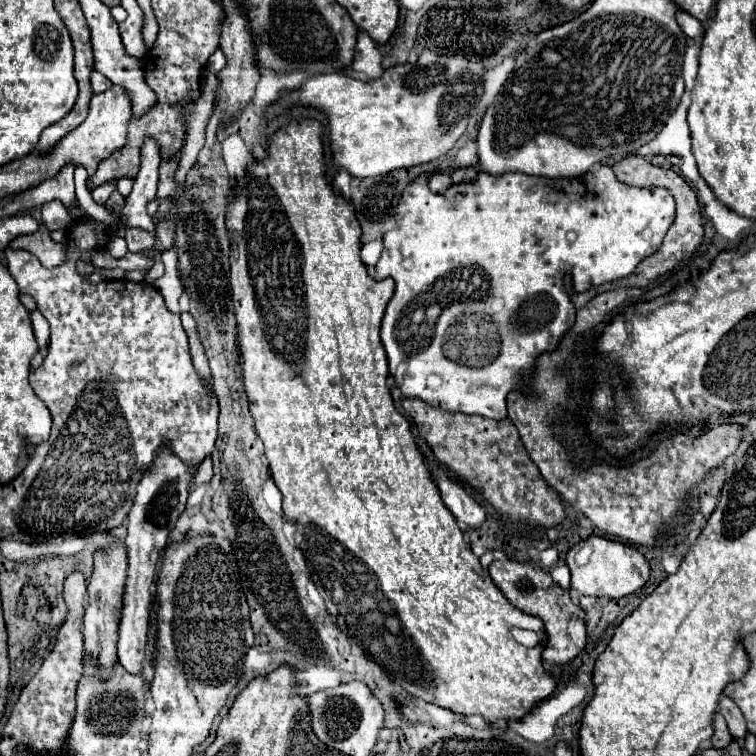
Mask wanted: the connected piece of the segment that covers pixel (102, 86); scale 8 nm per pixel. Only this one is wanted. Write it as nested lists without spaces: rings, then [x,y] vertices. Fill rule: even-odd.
[[[92,72],[92,76],[90,76],[90,84],[92,84],[92,90],[94,90],[94,94],[100,94],[100,92],[104,92],[104,90],[108,90],[110,88],[110,80],[106,78],[106,76],[102,76],[100,72]]]

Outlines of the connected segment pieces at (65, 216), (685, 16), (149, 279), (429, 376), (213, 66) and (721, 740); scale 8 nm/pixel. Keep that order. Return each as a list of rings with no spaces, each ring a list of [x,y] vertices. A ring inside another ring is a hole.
[[[52,200],[41,207],[41,219],[50,232],[68,230],[72,224],[72,216],[59,200]]]
[[[678,10],[678,12],[676,12],[676,22],[678,22],[678,26],[682,28],[682,32],[684,32],[688,38],[700,38],[702,32],[704,32],[704,26],[702,26],[694,16],[690,16],[690,14],[684,12],[684,10]]]
[[[156,252],[156,254],[154,256],[154,265],[146,273],[145,282],[153,284],[158,278],[163,276],[163,274],[164,274],[164,265],[161,261],[161,253]]]
[[[606,165],[588,172],[584,176],[582,184],[584,186],[580,186],[578,192],[564,192],[558,188],[550,188],[546,184],[546,178],[542,178],[542,176],[528,176],[522,172],[514,172],[514,174],[506,172],[500,176],[490,176],[486,172],[480,172],[474,182],[452,184],[448,190],[444,190],[444,194],[434,194],[428,188],[426,176],[418,176],[416,180],[412,180],[408,184],[408,188],[404,190],[404,194],[396,206],[396,214],[394,214],[396,228],[384,234],[384,250],[382,250],[382,256],[378,260],[378,268],[374,274],[374,280],[384,280],[390,276],[396,282],[394,296],[386,306],[380,338],[382,338],[386,354],[388,354],[388,368],[390,368],[390,374],[394,376],[394,380],[396,380],[396,370],[406,370],[402,384],[400,384],[400,390],[406,398],[420,398],[420,400],[428,402],[430,406],[450,410],[450,412],[462,410],[464,414],[478,414],[478,416],[494,418],[494,420],[506,418],[508,392],[518,388],[518,382],[532,374],[534,362],[540,356],[540,352],[554,350],[558,346],[560,338],[564,336],[564,332],[568,328],[572,328],[572,324],[574,324],[576,308],[570,300],[566,286],[564,286],[564,280],[562,280],[564,272],[572,272],[572,290],[576,294],[580,294],[580,292],[596,288],[604,282],[612,282],[612,280],[632,274],[642,258],[646,258],[648,254],[658,250],[664,234],[668,232],[668,228],[674,222],[674,198],[670,196],[670,192],[666,192],[666,188],[626,186],[626,184],[618,182],[612,176],[612,172],[610,172],[610,176],[607,176]],[[490,322],[496,322],[498,334],[500,334],[500,352],[492,362],[490,362],[490,348],[488,348],[490,346]]]
[[[218,47],[215,50],[214,54],[212,54],[212,56],[209,58],[207,66],[213,72],[218,73],[220,70],[222,70],[222,68],[224,68],[225,65],[226,58],[222,50],[220,50],[220,47]]]
[[[720,712],[714,714],[714,734],[710,738],[712,746],[714,748],[726,748],[726,744],[732,740],[728,728],[726,728],[726,722],[724,722],[724,716]]]

